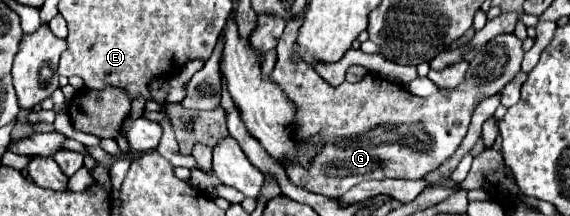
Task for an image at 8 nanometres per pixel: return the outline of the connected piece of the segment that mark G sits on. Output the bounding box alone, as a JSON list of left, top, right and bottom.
[272,16,524,198]

